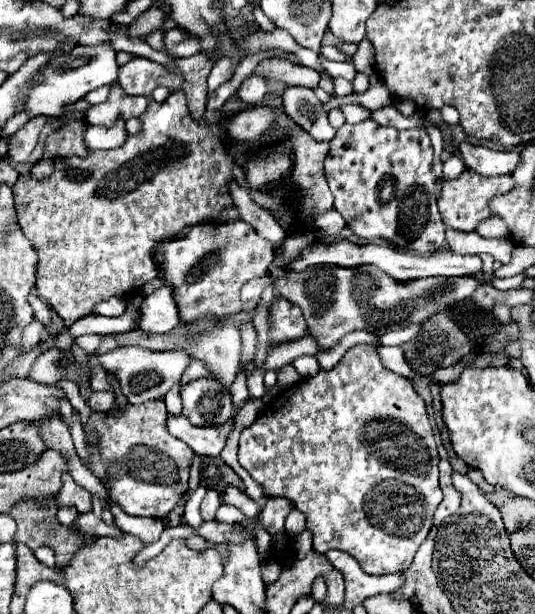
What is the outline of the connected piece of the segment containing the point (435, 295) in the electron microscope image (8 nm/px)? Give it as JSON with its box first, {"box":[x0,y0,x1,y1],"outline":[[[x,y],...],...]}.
{"box":[270,263,480,351],"outline":[[[272,263],[270,273],[276,277],[278,293],[302,309],[310,335],[316,339],[320,351],[332,349],[346,333],[358,329],[382,335],[386,331],[402,329],[412,323],[422,323],[448,305],[472,297],[476,287],[480,285],[472,277],[424,277],[402,285],[378,267],[370,265],[352,269],[314,265],[304,273],[288,273],[286,269]]]}

